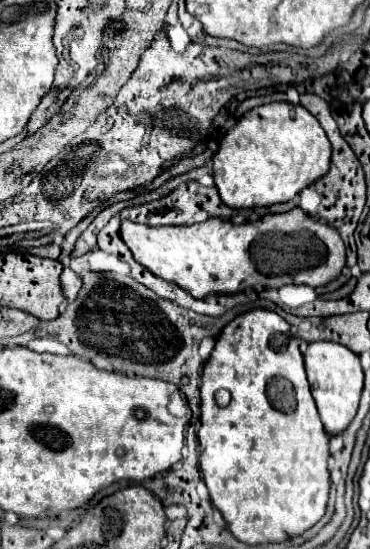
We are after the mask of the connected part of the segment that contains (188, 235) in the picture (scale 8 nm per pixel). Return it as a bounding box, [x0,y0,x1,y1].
[122,208,346,298]

